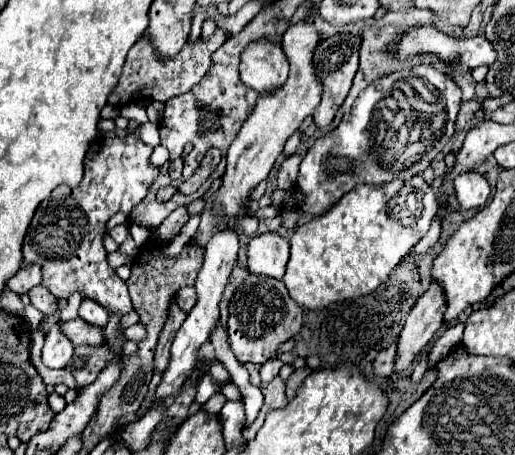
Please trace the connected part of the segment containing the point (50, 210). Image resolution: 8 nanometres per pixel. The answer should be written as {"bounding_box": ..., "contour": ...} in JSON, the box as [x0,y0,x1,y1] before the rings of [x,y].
{"bounding_box":[23,132,159,316],"contour":[[[133,132],[127,138],[99,138],[89,146],[81,184],[77,188],[59,186],[39,204],[23,242],[23,260],[25,264],[35,262],[43,268],[43,286],[55,298],[61,300],[73,292],[81,292],[119,316],[133,310],[127,284],[107,266],[103,234],[113,214],[129,214],[147,196],[151,182],[159,174],[149,164],[151,152],[153,148],[139,142]]]}

